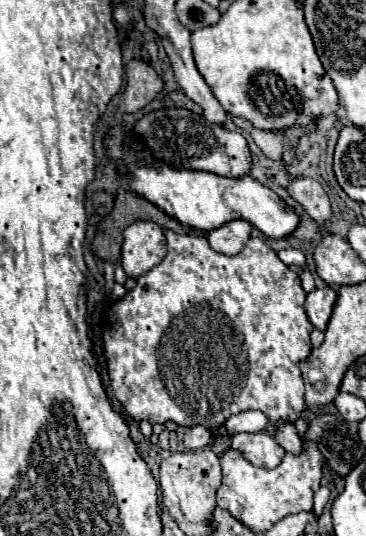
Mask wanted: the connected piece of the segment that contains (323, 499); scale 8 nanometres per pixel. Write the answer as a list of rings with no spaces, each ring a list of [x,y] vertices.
[[[331,480],[327,487],[321,486],[320,489],[314,495],[314,503],[313,503],[313,513],[318,518],[323,512],[323,509],[329,499],[330,496],[330,485],[335,486],[337,483],[336,480]]]

